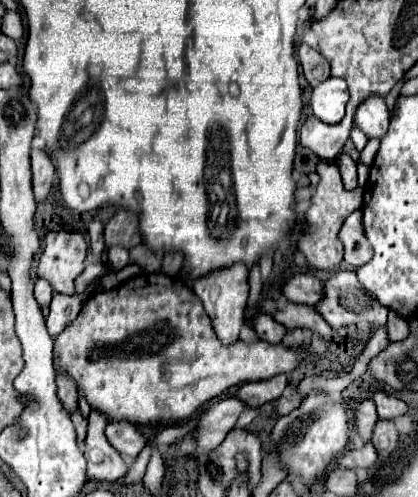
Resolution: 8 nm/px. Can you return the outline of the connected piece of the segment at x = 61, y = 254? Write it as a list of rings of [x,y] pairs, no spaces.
[[[48,233],[38,259],[38,277],[46,279],[54,291],[74,295],[74,281],[84,271],[86,251],[88,245],[80,233]]]

